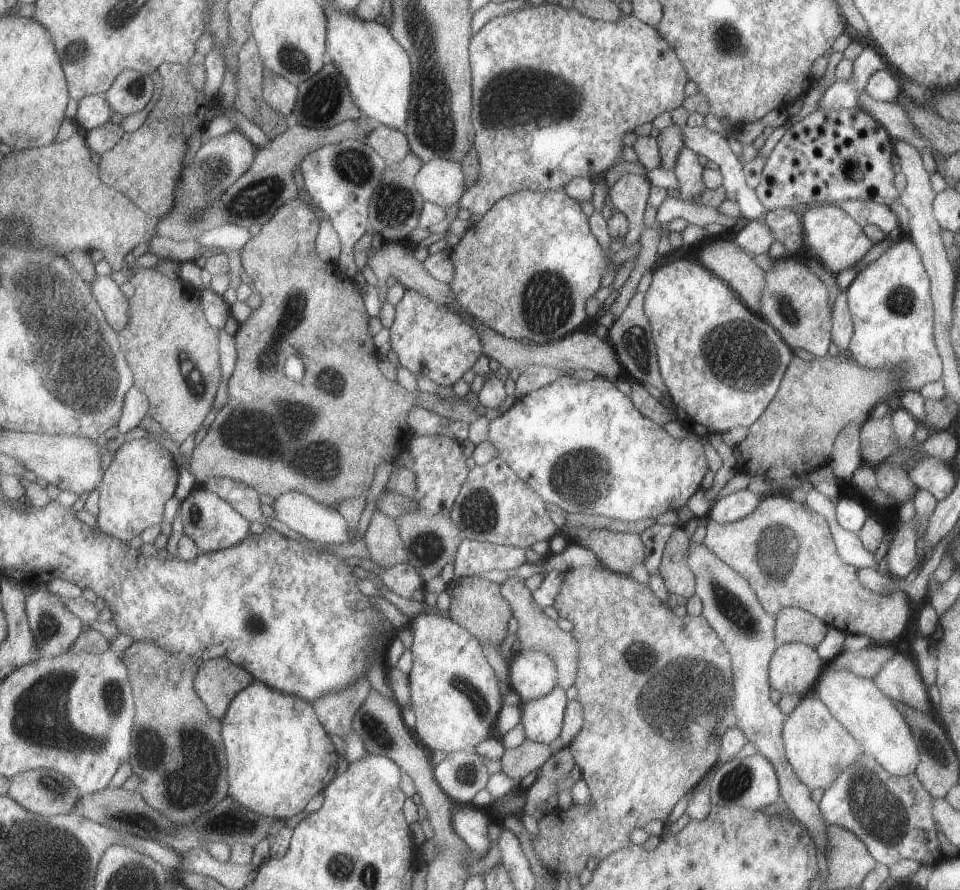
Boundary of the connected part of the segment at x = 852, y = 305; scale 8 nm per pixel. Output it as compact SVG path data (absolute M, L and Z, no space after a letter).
M911 240L892 244L875 262L856 275L846 289L854 334L850 354L860 366L874 370L902 368L900 393L920 391L928 382L941 381L943 362L935 345L931 280L922 254Z

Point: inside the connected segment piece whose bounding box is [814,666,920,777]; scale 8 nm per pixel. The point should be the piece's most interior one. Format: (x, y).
(857, 703)

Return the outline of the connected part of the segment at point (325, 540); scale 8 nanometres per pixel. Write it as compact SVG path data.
M290 491L284 493L275 500L273 508L278 520L307 537L309 541L327 545L344 544L344 542L352 542L354 540L350 522L346 520L346 516L342 512L339 512L336 508L330 508L327 504L318 502L316 498L312 498L312 496L308 496L303 492Z

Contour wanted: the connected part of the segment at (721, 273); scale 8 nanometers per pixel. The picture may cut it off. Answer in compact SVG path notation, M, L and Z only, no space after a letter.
M716 240L702 248L698 262L716 274L732 292L737 292L750 310L760 314L765 271L750 253L744 252L734 241Z

